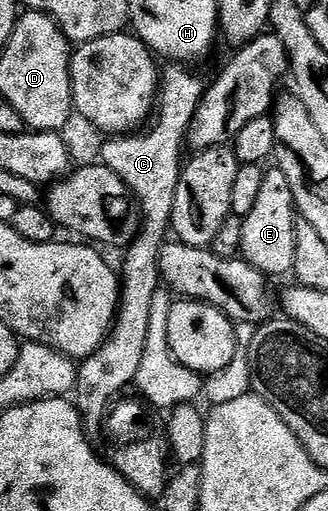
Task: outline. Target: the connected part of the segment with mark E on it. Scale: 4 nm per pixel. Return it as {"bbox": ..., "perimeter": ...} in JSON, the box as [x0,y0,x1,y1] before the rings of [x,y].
{"bbox":[241,168,297,276],"perimeter":[[[277,168],[268,169],[261,180],[261,193],[253,203],[253,212],[249,212],[249,216],[243,219],[241,236],[243,261],[268,276],[290,275],[293,271],[293,256],[297,252],[296,217],[293,188],[289,188],[289,180],[285,177],[285,172]]]}

